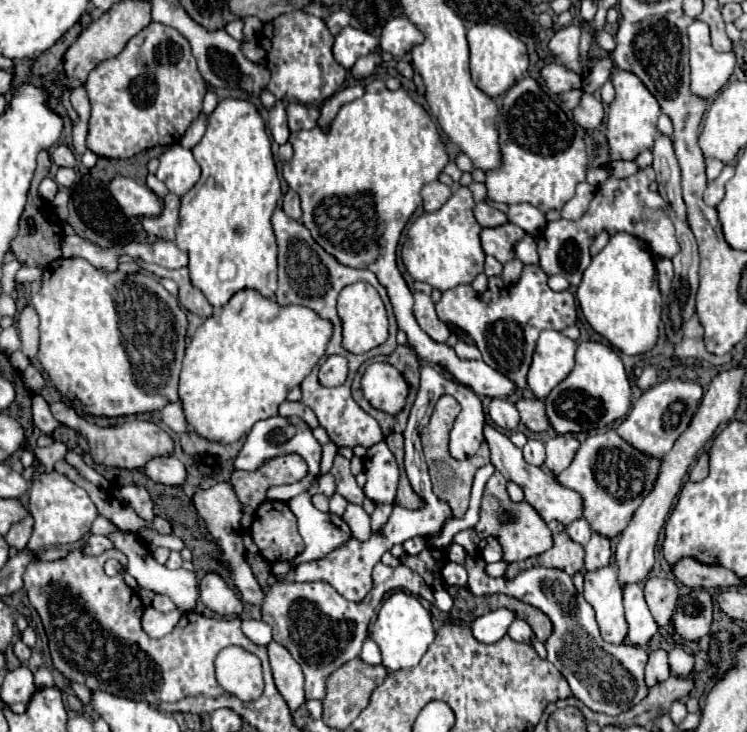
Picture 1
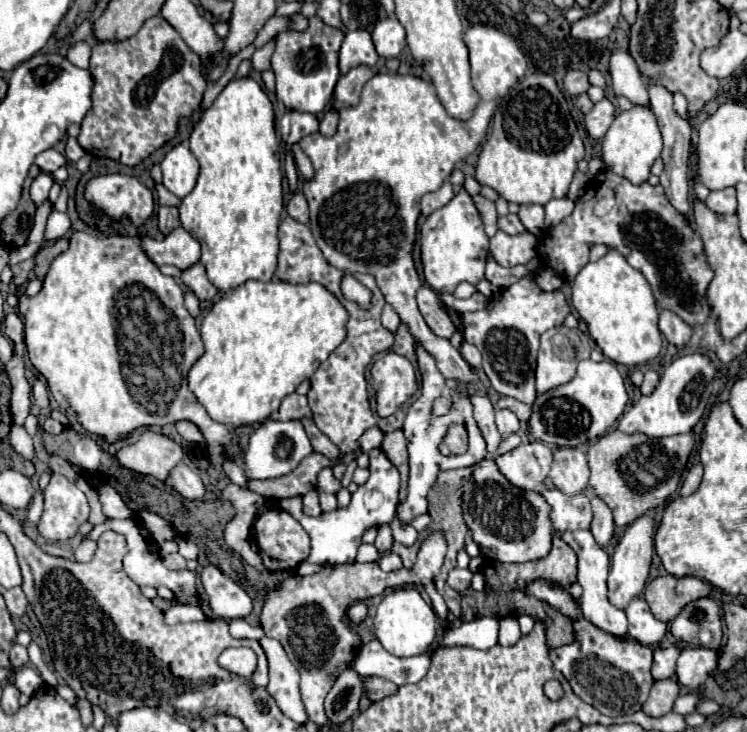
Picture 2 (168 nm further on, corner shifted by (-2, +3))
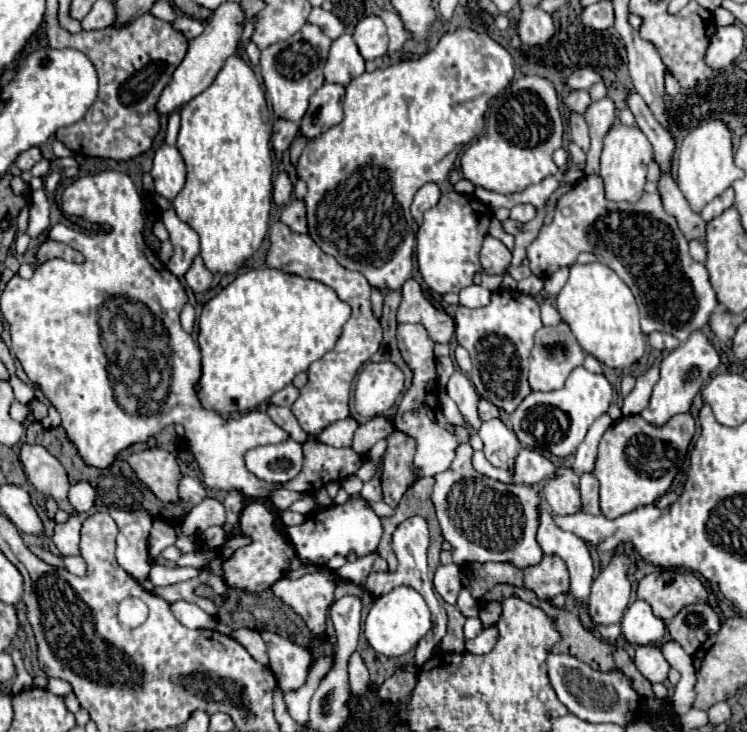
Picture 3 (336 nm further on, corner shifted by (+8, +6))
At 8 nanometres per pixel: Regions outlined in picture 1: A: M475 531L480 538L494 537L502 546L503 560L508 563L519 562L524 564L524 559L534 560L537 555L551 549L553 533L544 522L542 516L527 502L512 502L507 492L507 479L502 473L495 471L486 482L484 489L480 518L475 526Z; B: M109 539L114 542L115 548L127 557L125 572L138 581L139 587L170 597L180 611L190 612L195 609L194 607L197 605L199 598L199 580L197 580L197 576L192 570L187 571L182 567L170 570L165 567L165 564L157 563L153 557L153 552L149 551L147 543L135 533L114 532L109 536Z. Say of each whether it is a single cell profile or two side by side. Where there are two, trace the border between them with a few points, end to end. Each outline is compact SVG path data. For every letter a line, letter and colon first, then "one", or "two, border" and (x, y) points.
A: one
B: one

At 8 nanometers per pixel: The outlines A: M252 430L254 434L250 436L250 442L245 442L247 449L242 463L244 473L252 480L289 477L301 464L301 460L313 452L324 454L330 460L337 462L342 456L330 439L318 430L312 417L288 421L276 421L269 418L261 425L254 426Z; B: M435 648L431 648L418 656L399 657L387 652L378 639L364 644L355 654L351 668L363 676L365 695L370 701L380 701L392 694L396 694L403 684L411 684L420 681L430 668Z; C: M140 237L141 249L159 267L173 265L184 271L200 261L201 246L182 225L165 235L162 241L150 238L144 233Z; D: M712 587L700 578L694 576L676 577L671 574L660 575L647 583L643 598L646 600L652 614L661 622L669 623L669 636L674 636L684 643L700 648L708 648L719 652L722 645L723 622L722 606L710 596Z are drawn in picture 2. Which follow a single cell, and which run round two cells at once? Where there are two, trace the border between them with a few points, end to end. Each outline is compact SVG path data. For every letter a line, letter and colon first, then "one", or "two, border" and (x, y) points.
A: two, border (300, 419), (301, 426), (313, 451)
B: two, border (363, 677), (372, 675), (383, 677), (392, 681), (398, 687)
C: one
D: two, border (709, 596), (690, 601), (670, 623)

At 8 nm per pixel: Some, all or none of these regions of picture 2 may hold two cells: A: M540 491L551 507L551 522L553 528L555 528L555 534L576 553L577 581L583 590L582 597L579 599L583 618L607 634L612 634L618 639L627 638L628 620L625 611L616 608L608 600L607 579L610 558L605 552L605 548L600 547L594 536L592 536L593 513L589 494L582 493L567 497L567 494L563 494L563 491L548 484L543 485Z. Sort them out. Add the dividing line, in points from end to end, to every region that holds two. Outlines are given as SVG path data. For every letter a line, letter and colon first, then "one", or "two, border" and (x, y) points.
A: two, border (590, 529), (557, 530), (555, 532)

